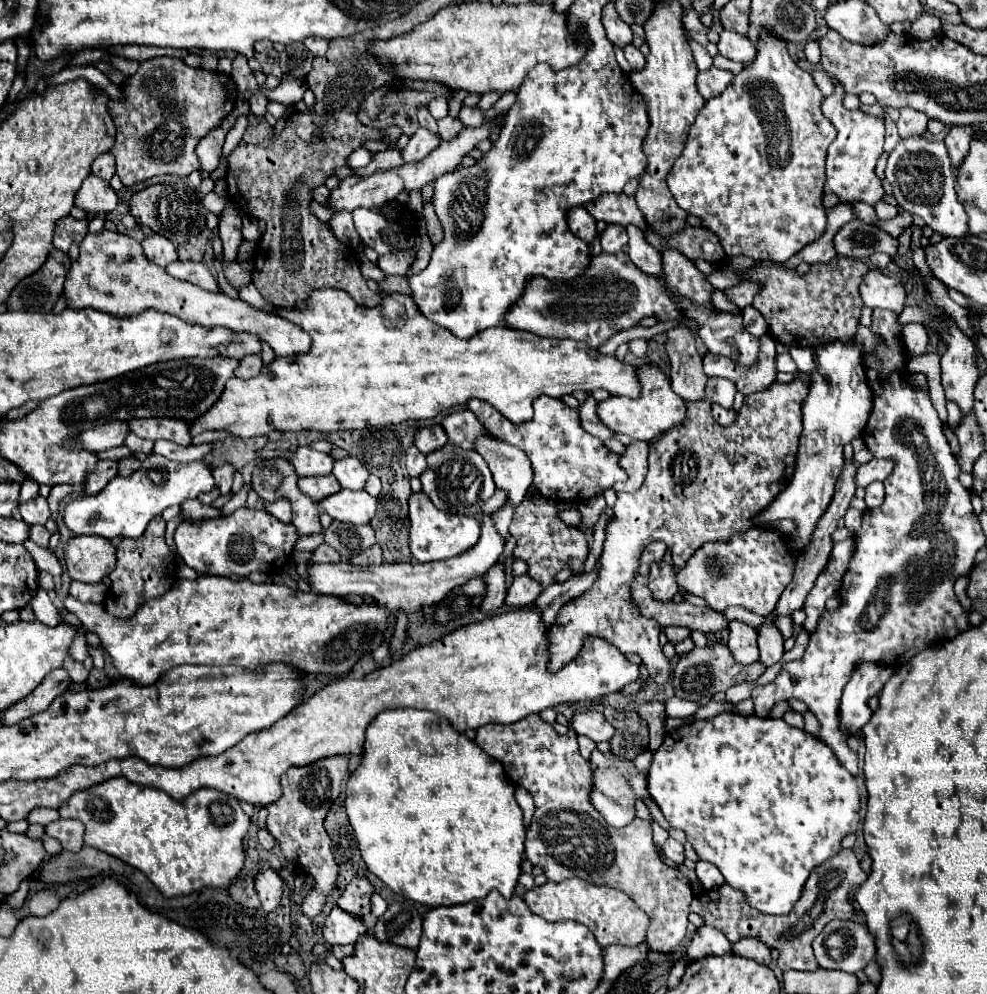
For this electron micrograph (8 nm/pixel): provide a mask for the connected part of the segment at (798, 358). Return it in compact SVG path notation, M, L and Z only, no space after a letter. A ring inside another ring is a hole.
M790 347L788 353L790 353L790 357L794 359L794 363L798 365L798 371L810 373L812 369L816 369L814 357L812 357L812 353L808 353L808 349L802 349L802 347Z

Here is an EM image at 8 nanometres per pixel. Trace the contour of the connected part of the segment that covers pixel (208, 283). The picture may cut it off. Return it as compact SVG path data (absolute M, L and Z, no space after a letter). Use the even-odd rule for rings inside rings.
M176 261L176 263L170 263L166 267L166 271L170 275L174 275L176 279L184 279L192 285L198 285L206 291L216 291L218 289L218 283L216 279L210 275L208 267L204 263L194 263L194 261Z

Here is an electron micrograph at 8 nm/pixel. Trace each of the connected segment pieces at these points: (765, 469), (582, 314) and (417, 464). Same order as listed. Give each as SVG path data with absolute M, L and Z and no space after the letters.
M796 377L790 383L774 383L770 389L752 393L744 397L744 405L736 415L736 421L728 427L722 427L710 411L708 399L702 401L688 401L686 403L686 419L682 425L672 427L670 431L664 431L660 437L652 439L650 455L648 455L648 475L644 485L634 493L618 493L618 501L614 505L614 519L606 525L606 541L602 549L602 569L598 581L592 585L590 591L584 595L572 599L566 603L554 625L550 627L550 671L558 671L562 665L578 657L578 651L586 637L602 637L614 647L618 647L624 655L636 653L646 661L646 669L652 679L664 677L664 681L656 681L658 685L664 685L670 679L670 663L662 653L662 647L658 645L660 627L630 607L630 599L626 599L626 587L636 577L636 567L640 553L646 545L652 541L664 541L672 549L672 557L676 567L684 567L686 561L704 545L710 541L728 541L736 533L748 531L754 523L752 519L758 515L758 511L764 511L772 499L784 489L784 477L786 485L792 479L794 461L796 461L796 449L798 449L798 437L802 433L802 399L806 397L806 383L804 379Z
M676 249L662 251L666 285L650 275L638 271L626 253L600 253L590 259L588 269L570 281L550 281L546 277L532 277L526 283L522 297L506 311L506 327L532 331L540 337L574 339L584 341L588 347L600 347L614 333L638 325L644 317L656 317L658 321L676 321L674 295L694 299L694 303L710 301L714 287L694 267L690 259L680 255Z
M412 445L406 451L406 469L408 469L410 477L420 477L422 471L426 469L426 455L420 453L416 445Z

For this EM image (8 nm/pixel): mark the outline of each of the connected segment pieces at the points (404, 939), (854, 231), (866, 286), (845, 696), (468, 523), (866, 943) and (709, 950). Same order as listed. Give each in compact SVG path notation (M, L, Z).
M408 901L392 903L388 905L386 913L378 917L378 923L374 925L372 933L378 941L416 949L422 933L422 917Z
M852 219L836 233L834 249L838 255L852 259L866 259L878 251L894 257L898 241L878 227L870 227L858 219Z
M870 269L864 277L862 277L862 285L860 285L860 295L864 305L868 305L870 309L890 309L894 313L900 313L904 309L904 287L898 279L884 275L878 269Z
M860 663L844 687L842 693L842 705L840 705L840 721L842 731L848 735L854 735L862 729L864 723L870 721L872 711L868 707L868 701L882 691L884 683L894 673L892 667L880 665L880 663Z
M420 491L412 493L408 499L410 507L410 551L418 561L440 561L460 555L474 547L480 539L480 523L470 515L452 515L442 509L436 509L430 499Z
M830 921L812 947L820 967L846 973L862 971L876 955L874 935L856 921Z
M704 925L694 933L694 937L686 949L686 955L692 961L696 961L696 959L702 959L708 955L726 955L726 953L730 953L730 949L732 949L732 945L726 939L726 935L722 935L722 931L710 927L710 925Z

